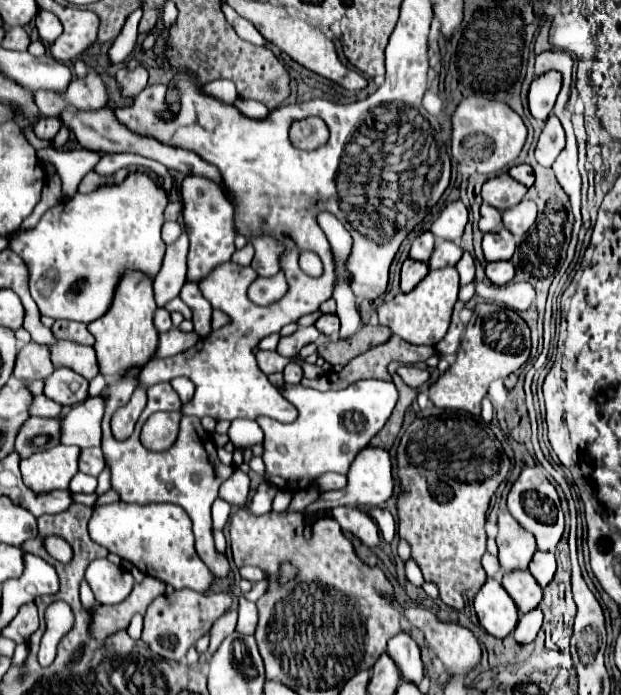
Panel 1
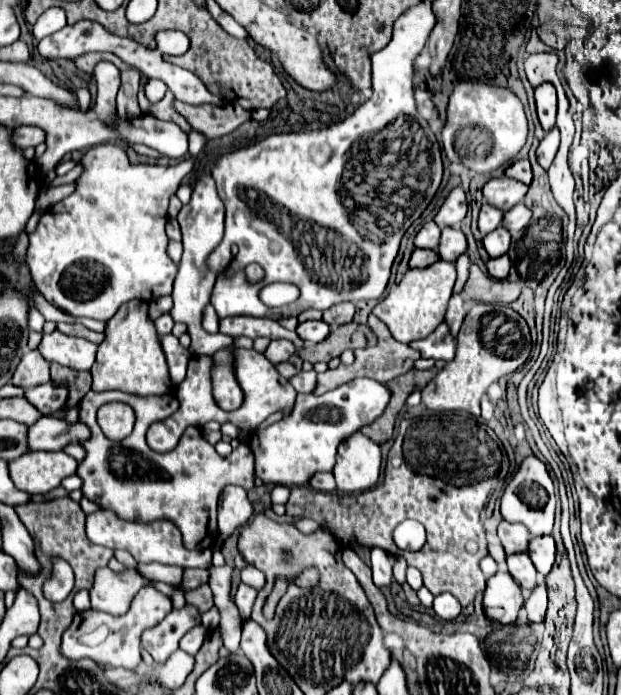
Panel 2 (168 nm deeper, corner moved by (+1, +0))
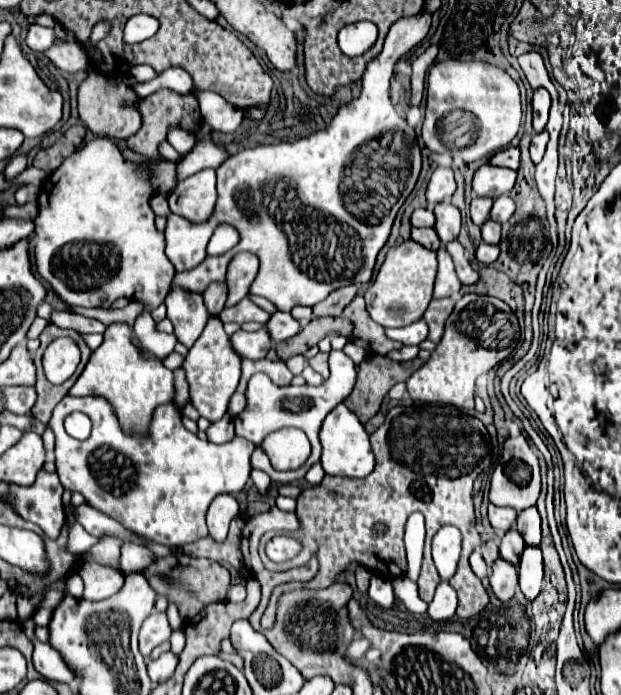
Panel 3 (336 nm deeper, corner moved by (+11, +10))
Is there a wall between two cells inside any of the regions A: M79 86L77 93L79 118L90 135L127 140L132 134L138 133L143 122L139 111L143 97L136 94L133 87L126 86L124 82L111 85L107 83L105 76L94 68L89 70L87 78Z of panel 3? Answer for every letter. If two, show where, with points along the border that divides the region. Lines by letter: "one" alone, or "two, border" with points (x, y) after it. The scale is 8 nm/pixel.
A: one

